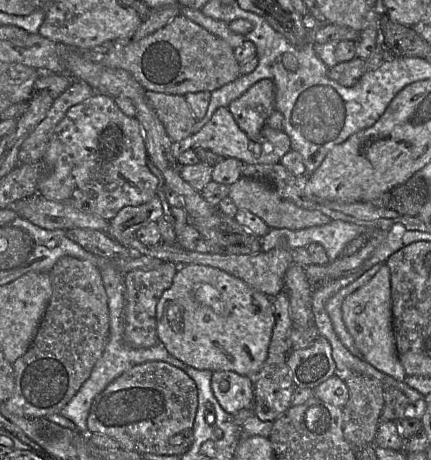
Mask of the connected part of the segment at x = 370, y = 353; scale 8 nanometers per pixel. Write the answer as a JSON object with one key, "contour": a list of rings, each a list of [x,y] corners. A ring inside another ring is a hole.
{"contour":[[[386,263],[369,282],[344,299],[342,319],[367,363],[398,381],[405,380],[407,374],[397,356],[393,332],[390,269]]]}

